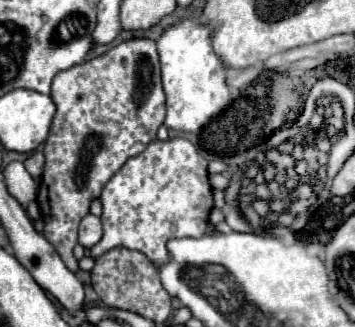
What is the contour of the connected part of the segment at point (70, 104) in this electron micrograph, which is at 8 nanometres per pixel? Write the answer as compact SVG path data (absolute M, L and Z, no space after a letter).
M134 38L122 42L104 56L60 72L52 82L52 100L56 104L56 116L50 128L50 136L44 142L46 162L36 200L44 218L42 234L46 236L46 240L50 240L50 244L54 244L66 268L78 272L78 260L74 258L72 248L76 246L78 224L88 214L90 202L100 196L104 184L122 168L128 158L140 154L148 146L148 142L156 138L156 130L164 122L166 104L154 40Z

